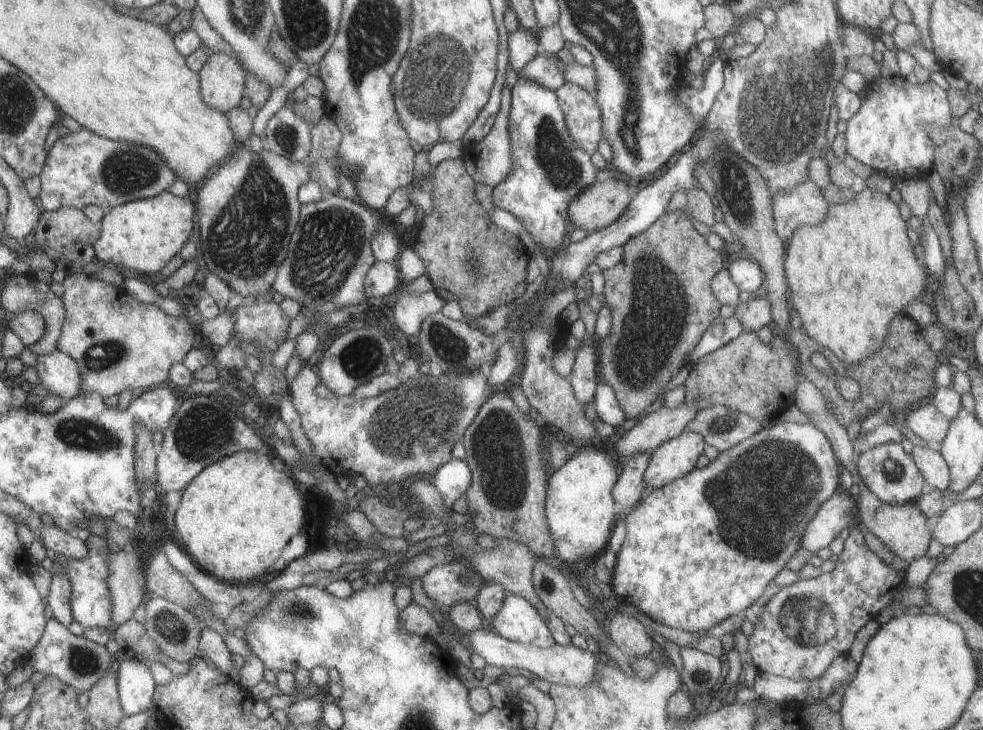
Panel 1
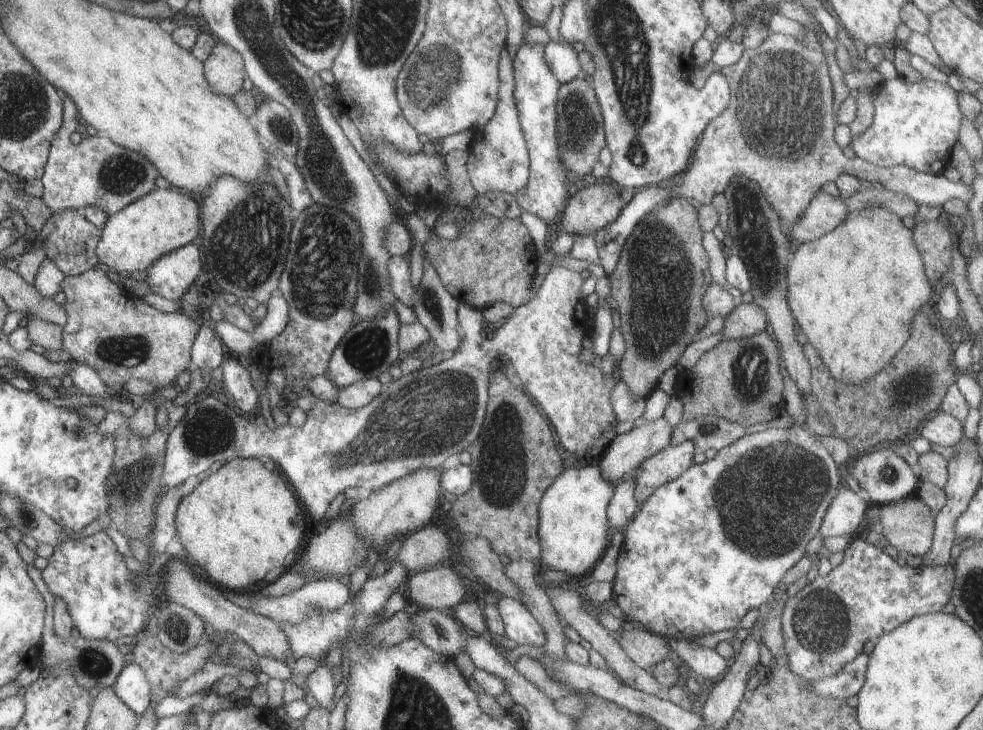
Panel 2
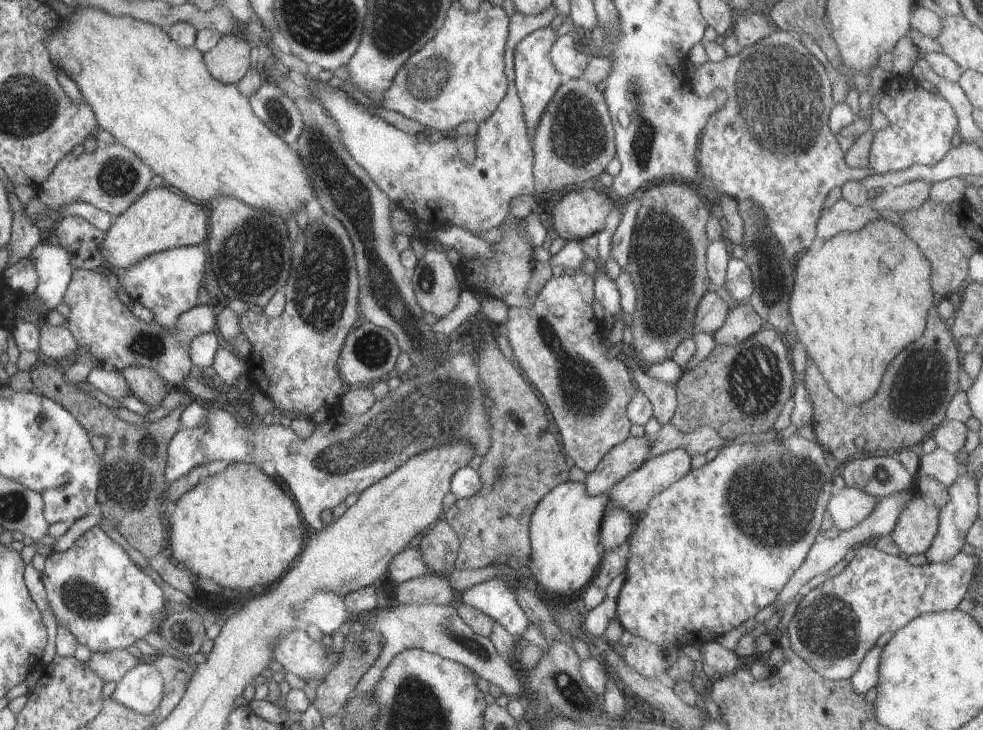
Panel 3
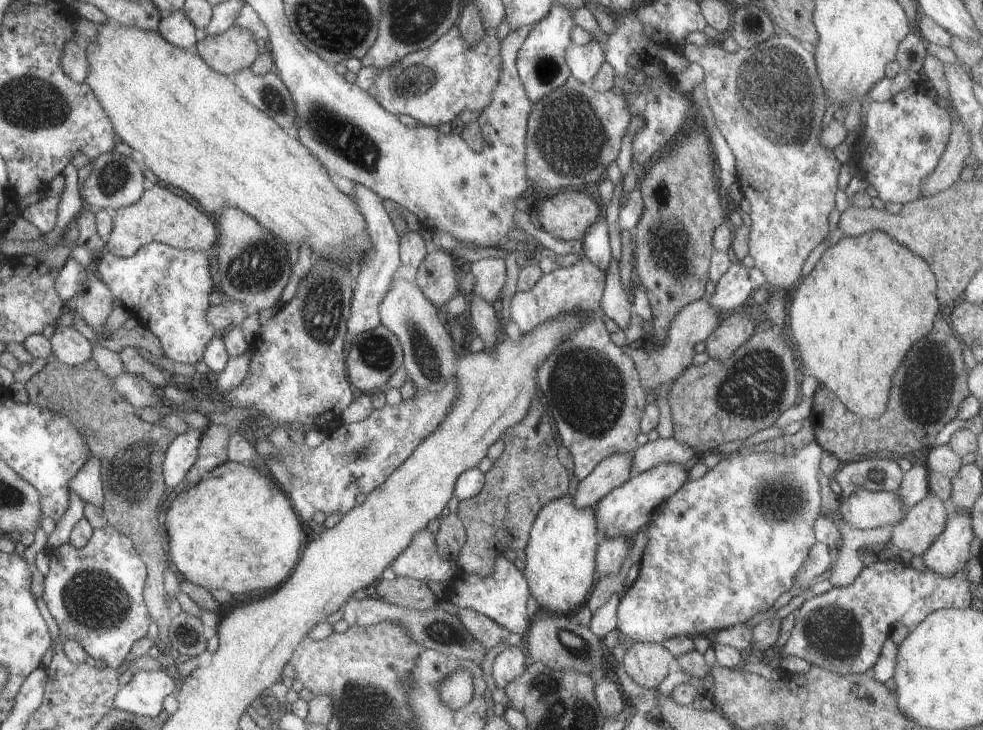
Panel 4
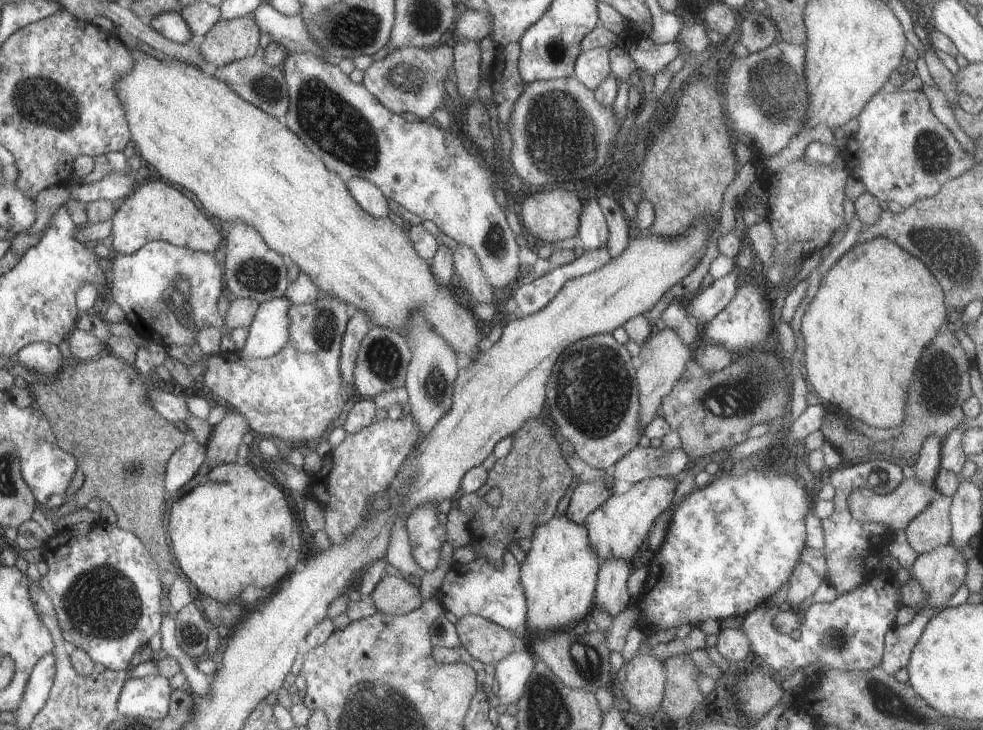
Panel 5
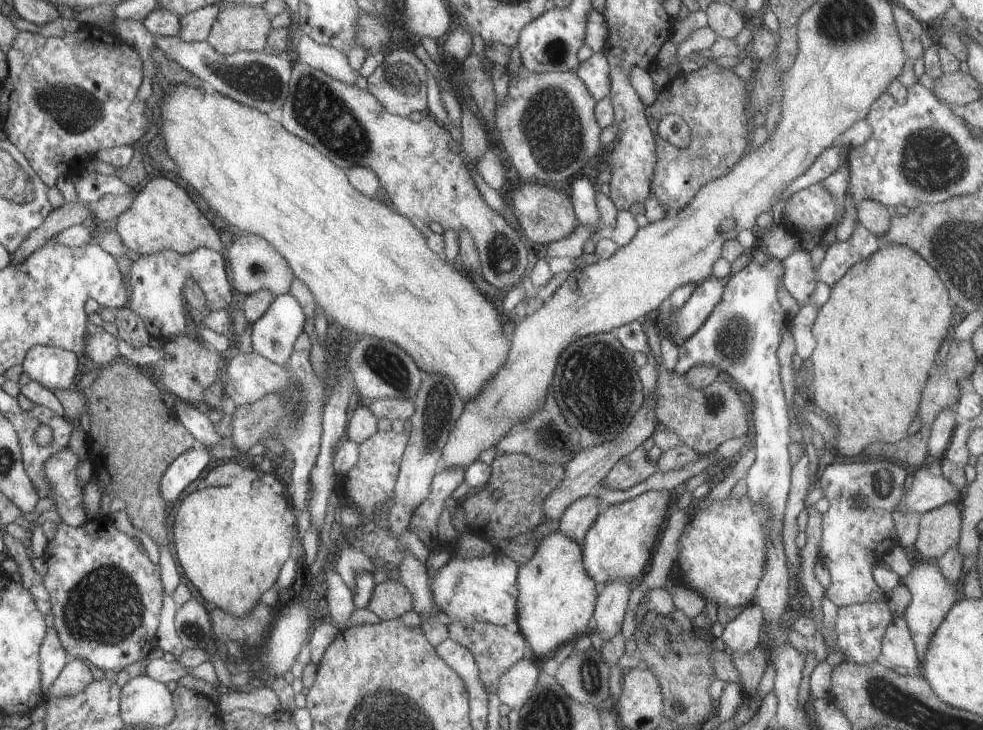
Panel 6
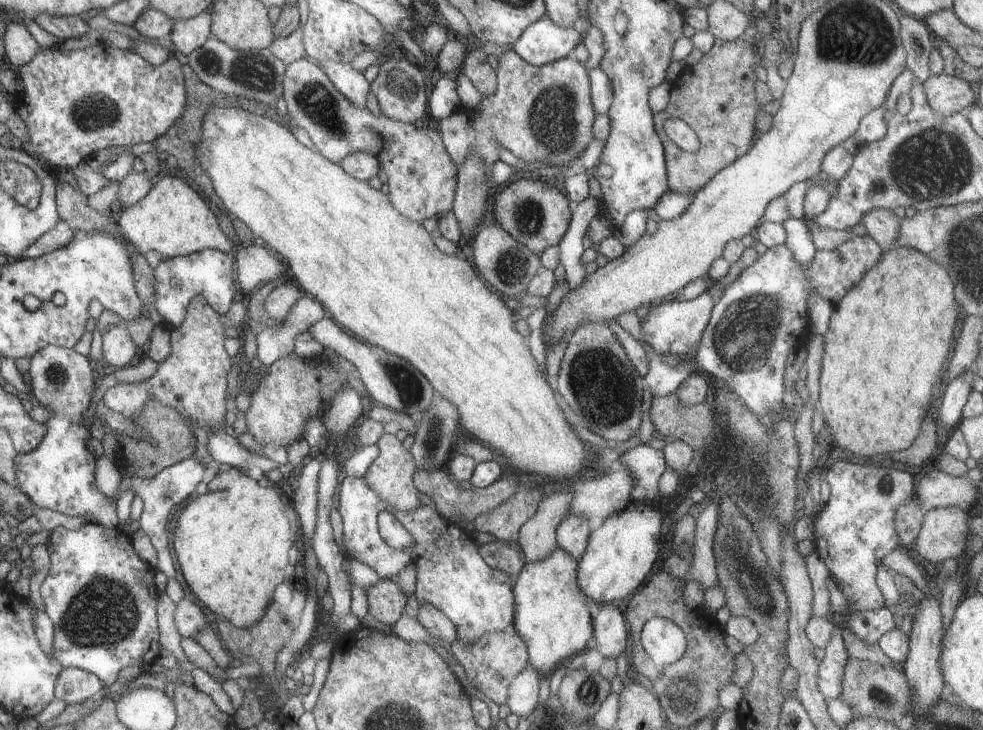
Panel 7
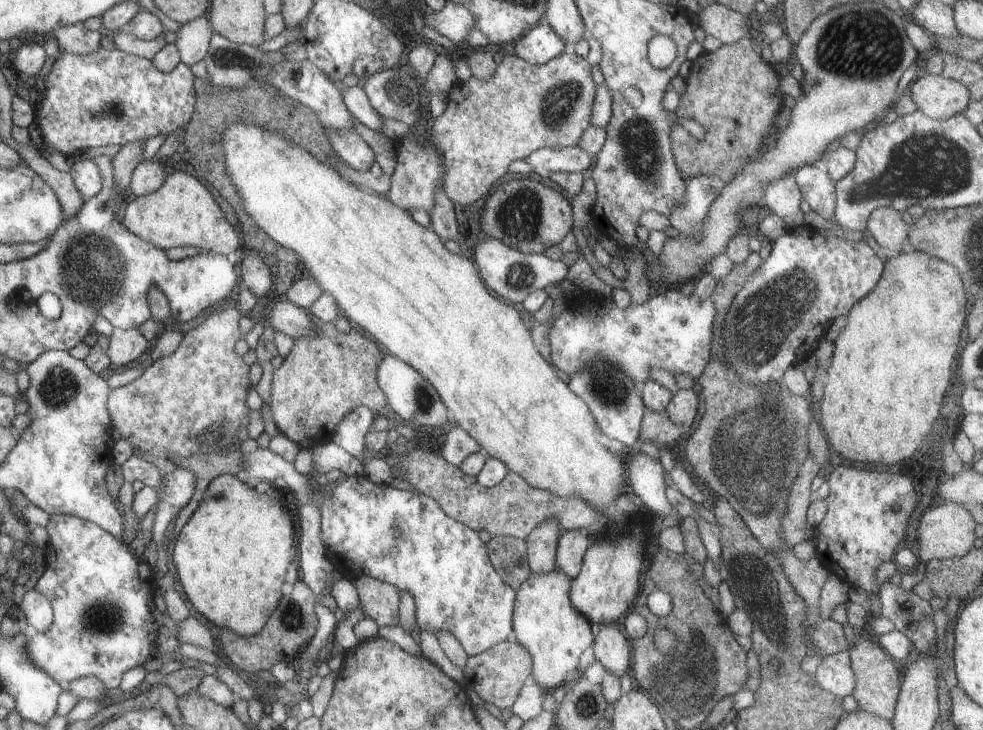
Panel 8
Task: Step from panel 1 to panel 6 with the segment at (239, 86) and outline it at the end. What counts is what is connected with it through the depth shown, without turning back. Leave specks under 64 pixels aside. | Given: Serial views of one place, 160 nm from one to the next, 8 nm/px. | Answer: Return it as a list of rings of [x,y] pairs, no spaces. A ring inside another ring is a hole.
[[[225,4],[220,8],[208,44],[222,56],[240,51],[262,51],[266,48],[266,36],[270,32],[270,16],[264,14],[263,6]]]

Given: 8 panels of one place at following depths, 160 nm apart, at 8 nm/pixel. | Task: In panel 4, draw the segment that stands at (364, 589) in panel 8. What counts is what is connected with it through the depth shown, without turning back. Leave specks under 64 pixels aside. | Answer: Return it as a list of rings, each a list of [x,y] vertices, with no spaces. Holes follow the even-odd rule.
[[[407,577],[381,580],[375,592],[381,600],[402,606],[402,608],[427,610],[435,607],[438,602],[425,581]]]

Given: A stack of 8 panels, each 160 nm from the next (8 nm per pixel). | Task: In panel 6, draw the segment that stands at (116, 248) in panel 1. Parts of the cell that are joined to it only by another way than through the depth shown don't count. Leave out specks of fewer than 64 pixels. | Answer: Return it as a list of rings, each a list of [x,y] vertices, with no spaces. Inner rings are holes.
[[[159,174],[137,193],[132,206],[115,221],[116,234],[120,236],[126,250],[140,255],[156,254],[162,250],[178,251],[179,254],[186,255],[201,247],[220,252],[224,248],[218,232],[188,198],[186,190]]]

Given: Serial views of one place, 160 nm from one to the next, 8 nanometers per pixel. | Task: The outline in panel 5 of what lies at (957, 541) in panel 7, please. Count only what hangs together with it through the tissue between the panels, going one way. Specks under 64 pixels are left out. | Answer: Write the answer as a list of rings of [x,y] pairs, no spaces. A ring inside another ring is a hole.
[[[940,495],[906,526],[905,539],[918,555],[950,544],[950,508],[951,498]]]

